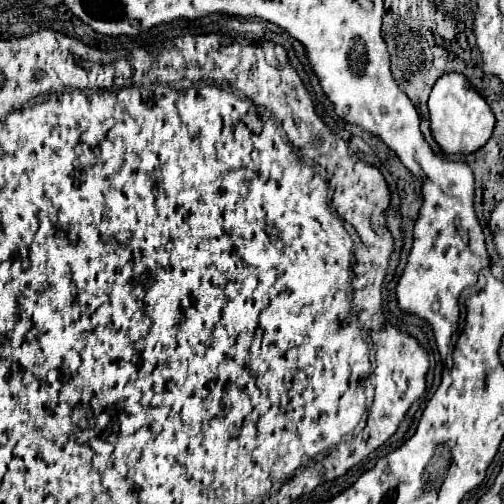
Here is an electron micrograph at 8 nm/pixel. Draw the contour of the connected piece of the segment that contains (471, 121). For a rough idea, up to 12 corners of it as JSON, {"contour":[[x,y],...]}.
{"contour":[[443,74],[429,96],[433,138],[471,154],[495,116],[471,82]]}

